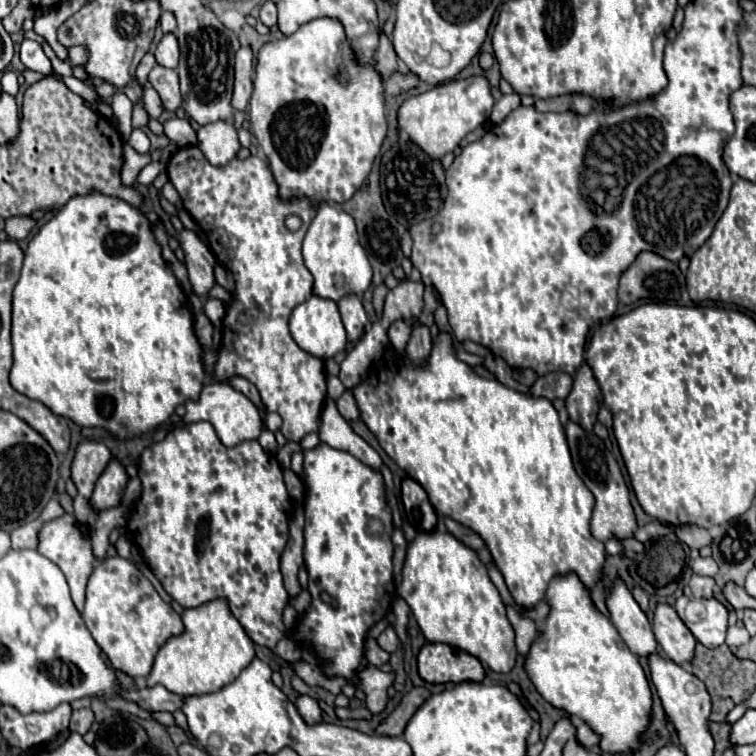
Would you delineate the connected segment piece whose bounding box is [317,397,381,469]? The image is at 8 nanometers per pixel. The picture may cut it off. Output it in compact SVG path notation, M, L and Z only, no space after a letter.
M331 397L325 399L323 411L321 411L321 425L319 425L317 435L323 443L351 453L361 463L365 463L373 469L381 467L381 457L377 455L377 451L351 429L351 425L337 411L335 401Z

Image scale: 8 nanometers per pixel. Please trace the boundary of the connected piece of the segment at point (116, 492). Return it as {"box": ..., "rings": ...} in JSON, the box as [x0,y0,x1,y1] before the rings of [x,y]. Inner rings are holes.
{"box":[91,457,125,511],"rings":[[[113,457],[109,461],[109,465],[105,467],[105,471],[101,473],[101,477],[95,483],[95,491],[91,497],[91,503],[97,511],[105,509],[105,507],[115,507],[121,503],[123,491],[125,491],[125,465],[121,459]]]}

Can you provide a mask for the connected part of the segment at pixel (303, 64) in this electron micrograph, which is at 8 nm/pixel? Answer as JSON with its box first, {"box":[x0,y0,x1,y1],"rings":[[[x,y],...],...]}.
{"box":[249,17,387,203],"rings":[[[319,17],[301,25],[293,35],[261,47],[255,65],[249,119],[253,121],[263,153],[269,157],[283,199],[305,195],[315,203],[321,199],[343,203],[367,179],[387,135],[383,79],[373,63],[359,61],[339,19]]]}

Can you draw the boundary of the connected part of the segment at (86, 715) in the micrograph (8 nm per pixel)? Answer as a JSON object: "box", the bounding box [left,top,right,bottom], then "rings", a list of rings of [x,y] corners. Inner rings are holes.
{"box":[69,709,93,735],"rings":[[[79,709],[79,711],[73,711],[69,729],[79,733],[79,735],[85,735],[89,731],[91,723],[93,723],[93,711],[91,709]]]}

